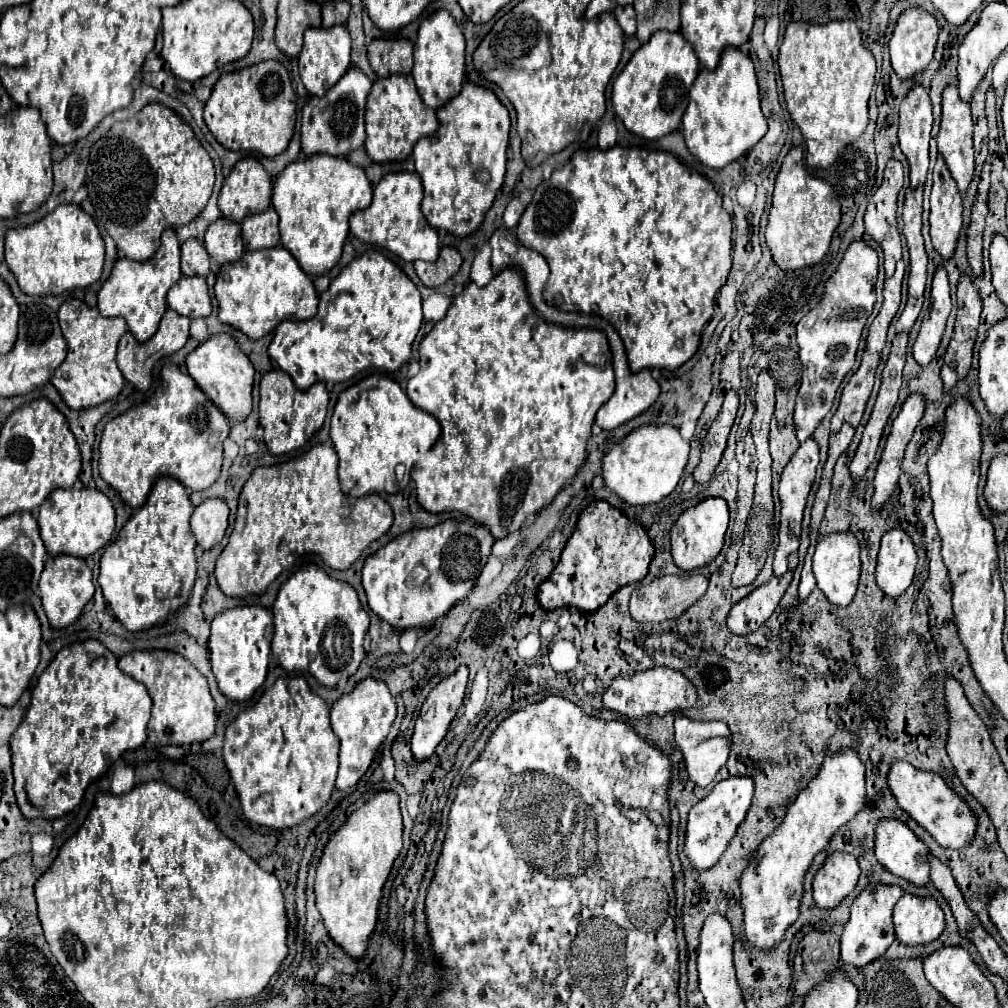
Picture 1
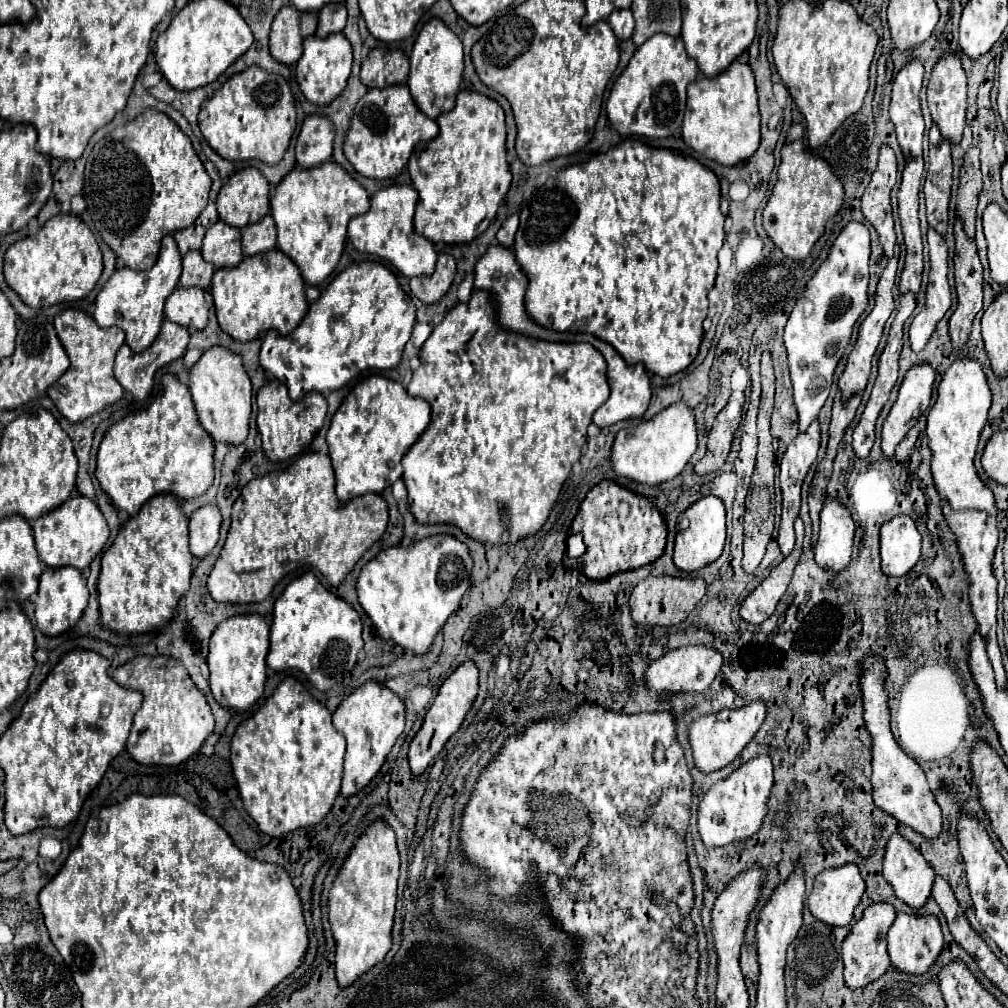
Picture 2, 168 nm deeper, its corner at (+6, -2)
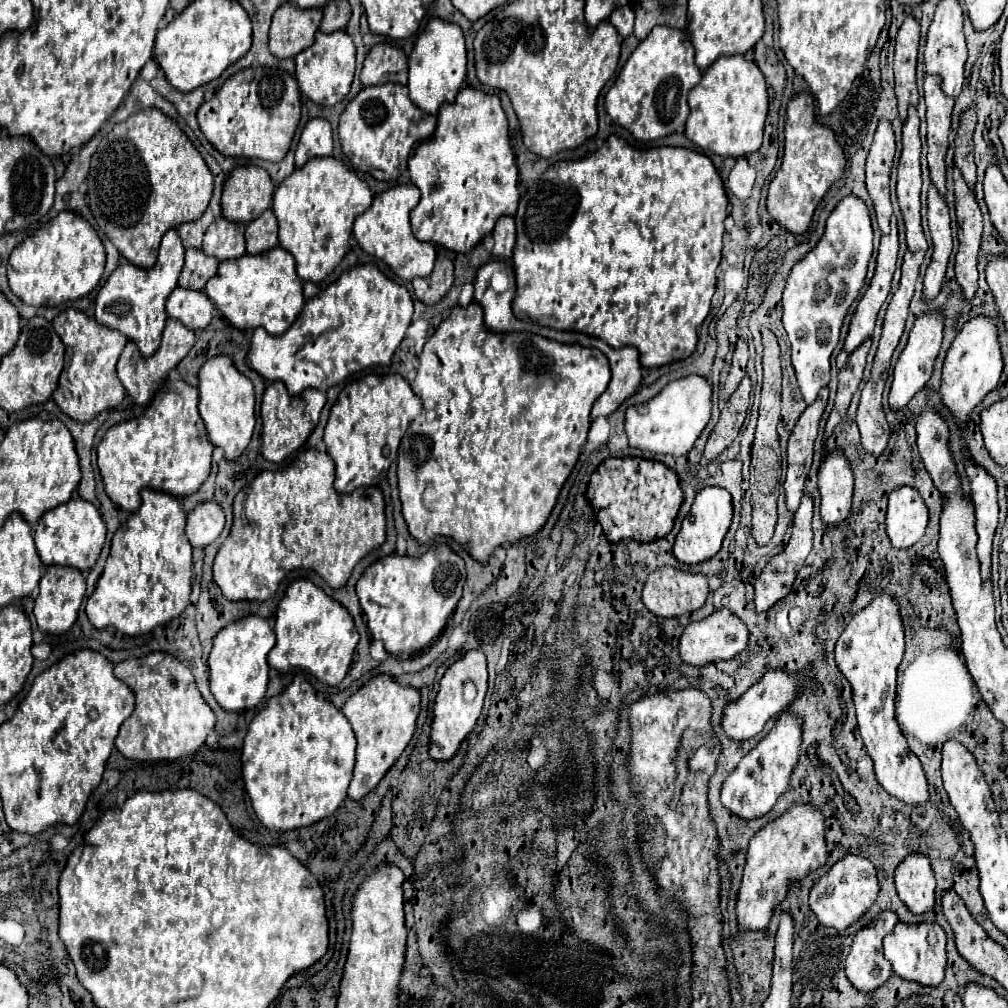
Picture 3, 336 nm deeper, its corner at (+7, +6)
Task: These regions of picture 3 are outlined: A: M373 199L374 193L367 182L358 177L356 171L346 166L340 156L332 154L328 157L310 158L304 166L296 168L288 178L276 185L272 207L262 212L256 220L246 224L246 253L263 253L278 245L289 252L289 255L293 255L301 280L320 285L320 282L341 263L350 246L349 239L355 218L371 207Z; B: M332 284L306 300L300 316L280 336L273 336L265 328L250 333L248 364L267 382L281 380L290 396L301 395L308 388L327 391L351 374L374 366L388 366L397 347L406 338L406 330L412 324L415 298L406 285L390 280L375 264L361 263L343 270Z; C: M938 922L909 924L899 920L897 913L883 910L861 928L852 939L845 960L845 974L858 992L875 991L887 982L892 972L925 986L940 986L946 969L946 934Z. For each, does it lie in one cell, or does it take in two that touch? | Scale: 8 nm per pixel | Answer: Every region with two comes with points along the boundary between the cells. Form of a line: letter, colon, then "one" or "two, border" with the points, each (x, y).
A: two, border (271, 208), (277, 222), (278, 244)
B: one
C: two, border (898, 919), (893, 928), (882, 939), (881, 950), (889, 962), (892, 971)

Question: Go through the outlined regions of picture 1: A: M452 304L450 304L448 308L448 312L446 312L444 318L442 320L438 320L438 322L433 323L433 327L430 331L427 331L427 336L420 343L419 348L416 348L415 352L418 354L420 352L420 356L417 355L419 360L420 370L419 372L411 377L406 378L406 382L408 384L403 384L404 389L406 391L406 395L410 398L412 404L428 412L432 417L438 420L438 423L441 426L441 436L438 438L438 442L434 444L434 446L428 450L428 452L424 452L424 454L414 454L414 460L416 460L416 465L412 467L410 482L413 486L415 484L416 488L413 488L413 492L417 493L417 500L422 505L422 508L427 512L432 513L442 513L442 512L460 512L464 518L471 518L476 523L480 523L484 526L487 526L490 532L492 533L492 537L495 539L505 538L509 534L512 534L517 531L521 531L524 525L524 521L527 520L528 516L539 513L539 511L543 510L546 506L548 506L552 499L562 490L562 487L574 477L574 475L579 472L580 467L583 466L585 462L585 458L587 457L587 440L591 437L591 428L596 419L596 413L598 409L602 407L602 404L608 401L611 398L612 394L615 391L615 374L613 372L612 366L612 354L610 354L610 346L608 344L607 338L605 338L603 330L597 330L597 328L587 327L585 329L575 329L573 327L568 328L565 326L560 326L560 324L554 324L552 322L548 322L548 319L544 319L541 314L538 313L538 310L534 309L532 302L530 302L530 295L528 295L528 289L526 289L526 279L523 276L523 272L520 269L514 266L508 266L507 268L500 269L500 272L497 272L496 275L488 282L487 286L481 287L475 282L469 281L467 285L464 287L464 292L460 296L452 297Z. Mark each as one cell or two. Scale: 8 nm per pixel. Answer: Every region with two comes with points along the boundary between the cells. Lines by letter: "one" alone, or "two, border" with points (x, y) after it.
A: one

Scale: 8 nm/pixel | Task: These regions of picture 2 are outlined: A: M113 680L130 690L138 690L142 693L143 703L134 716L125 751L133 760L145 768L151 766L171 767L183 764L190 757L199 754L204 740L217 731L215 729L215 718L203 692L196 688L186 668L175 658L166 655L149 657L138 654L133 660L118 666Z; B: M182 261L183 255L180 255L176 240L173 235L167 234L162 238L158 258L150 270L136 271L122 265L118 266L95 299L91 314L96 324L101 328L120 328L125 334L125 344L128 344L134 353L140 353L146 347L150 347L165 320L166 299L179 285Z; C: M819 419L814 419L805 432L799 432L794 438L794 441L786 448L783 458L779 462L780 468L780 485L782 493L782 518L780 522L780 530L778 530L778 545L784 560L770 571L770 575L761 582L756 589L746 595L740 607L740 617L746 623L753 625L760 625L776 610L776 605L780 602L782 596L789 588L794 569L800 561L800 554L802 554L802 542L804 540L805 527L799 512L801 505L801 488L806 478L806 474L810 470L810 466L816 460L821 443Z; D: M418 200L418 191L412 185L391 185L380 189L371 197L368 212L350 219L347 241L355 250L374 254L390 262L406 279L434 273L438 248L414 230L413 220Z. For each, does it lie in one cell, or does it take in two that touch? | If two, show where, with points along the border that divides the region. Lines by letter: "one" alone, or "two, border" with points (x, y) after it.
A: one
B: one
C: two, border (799, 515), (793, 524), (794, 545), (791, 551), (784, 556)
D: one

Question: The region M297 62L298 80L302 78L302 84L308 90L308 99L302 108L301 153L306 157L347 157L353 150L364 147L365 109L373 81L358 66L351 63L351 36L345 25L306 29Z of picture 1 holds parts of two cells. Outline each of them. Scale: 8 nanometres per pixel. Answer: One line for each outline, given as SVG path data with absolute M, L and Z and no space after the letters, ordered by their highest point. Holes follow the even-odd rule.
M345 25L309 27L304 31L302 51L298 53L297 62L298 80L302 78L308 96L324 97L328 89L332 89L351 66L351 36L348 29Z
M351 63L347 73L324 97L308 96L302 108L300 141L301 153L306 157L327 155L347 157L353 150L364 147L366 141L365 109L373 81L358 66Z

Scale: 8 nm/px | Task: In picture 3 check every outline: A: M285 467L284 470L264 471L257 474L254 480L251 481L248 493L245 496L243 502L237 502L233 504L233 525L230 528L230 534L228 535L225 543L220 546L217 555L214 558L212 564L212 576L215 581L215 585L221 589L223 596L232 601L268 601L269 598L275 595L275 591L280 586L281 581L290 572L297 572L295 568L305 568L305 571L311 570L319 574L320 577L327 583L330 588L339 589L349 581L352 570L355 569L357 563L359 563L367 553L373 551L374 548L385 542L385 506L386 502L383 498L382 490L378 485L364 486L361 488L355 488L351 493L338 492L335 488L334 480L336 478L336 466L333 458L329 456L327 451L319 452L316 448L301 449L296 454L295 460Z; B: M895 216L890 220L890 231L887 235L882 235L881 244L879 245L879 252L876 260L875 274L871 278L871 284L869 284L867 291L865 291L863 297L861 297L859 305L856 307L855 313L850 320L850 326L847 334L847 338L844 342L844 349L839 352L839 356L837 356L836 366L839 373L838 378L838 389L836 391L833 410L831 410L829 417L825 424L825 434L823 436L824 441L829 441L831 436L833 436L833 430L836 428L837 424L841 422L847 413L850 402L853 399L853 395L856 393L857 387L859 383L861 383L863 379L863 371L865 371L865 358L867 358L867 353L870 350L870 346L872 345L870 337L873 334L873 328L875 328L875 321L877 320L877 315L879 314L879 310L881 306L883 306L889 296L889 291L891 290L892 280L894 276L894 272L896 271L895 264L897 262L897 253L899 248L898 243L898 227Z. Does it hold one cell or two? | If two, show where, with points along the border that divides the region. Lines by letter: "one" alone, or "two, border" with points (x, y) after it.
A: one
B: two, border (869, 339), (850, 353), (843, 350)

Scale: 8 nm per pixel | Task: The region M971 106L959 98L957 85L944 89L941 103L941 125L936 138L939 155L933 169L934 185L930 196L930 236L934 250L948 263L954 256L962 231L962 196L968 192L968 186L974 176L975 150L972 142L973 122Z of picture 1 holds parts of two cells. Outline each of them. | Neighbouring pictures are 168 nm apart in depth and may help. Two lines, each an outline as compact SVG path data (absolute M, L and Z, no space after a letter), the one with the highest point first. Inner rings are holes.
M957 85L948 86L944 89L941 103L941 125L938 136L936 138L937 148L940 157L944 159L946 167L952 179L956 182L961 197L968 192L968 186L972 182L974 176L974 158L975 150L972 142L973 138L973 122L971 106L966 102L962 102L959 98Z
M940 155L937 158L930 196L929 232L934 250L942 257L943 263L948 263L955 254L962 231L963 202L944 159Z

